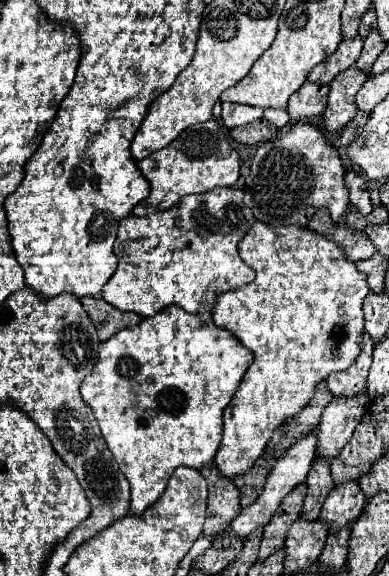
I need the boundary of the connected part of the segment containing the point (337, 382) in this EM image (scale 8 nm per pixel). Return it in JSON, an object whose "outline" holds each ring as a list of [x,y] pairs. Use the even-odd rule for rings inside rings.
{"outline":[[[363,331],[361,353],[351,365],[351,369],[345,369],[343,373],[333,373],[331,377],[327,377],[327,387],[333,397],[355,397],[363,393],[367,383],[367,373],[371,367],[371,351],[373,351],[373,341],[371,337],[367,337],[367,331]]]}

